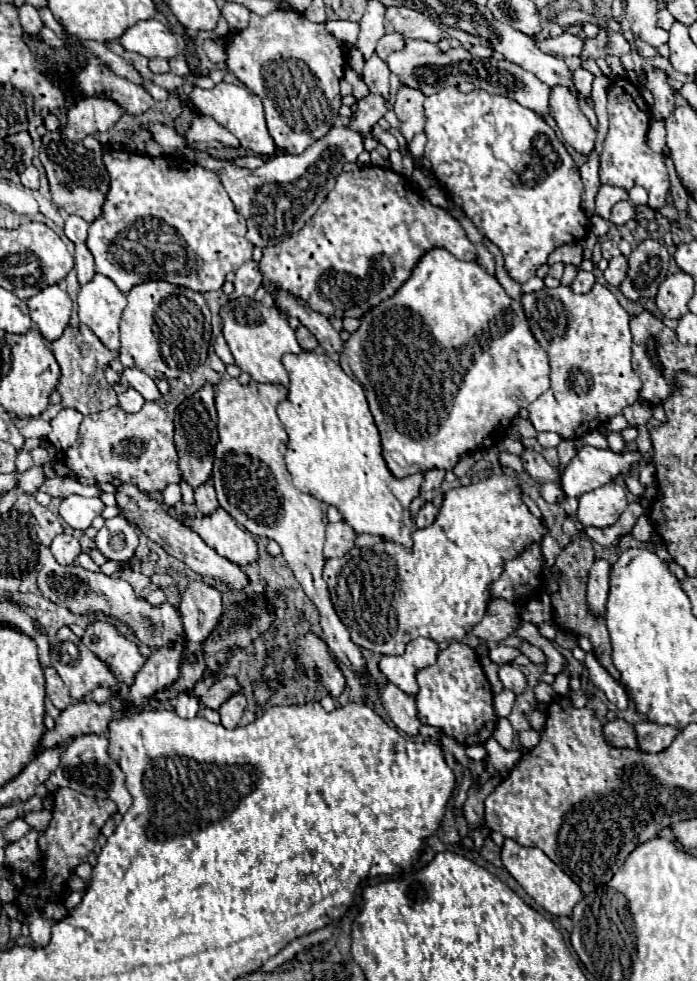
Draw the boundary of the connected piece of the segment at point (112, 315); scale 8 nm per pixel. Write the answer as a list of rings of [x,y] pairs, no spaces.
[[[96,274],[78,292],[78,316],[110,348],[120,350],[118,322],[126,308],[126,296],[104,274]]]

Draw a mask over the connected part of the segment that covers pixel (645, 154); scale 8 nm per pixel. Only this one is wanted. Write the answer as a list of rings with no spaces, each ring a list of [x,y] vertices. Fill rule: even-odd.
[[[618,78],[618,86],[608,86],[608,114],[610,128],[600,156],[600,182],[624,190],[632,190],[632,186],[642,186],[648,192],[648,206],[652,210],[664,208],[668,204],[666,198],[672,188],[666,158],[652,152],[646,144],[650,106],[644,102],[638,86],[634,86],[628,78]]]

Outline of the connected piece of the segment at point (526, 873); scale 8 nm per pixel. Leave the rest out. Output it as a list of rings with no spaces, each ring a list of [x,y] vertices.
[[[506,838],[502,846],[502,864],[526,890],[526,894],[532,896],[552,916],[570,916],[572,908],[582,900],[580,886],[572,878],[568,878],[540,848],[526,848]]]

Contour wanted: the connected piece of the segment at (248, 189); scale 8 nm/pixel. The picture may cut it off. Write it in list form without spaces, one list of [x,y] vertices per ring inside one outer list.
[[[150,124],[148,130],[152,132],[154,140],[164,148],[164,152],[184,154],[192,158],[196,164],[208,170],[216,170],[220,174],[222,184],[230,194],[230,200],[248,222],[246,238],[254,246],[262,246],[262,248],[284,242],[294,232],[298,232],[306,224],[306,220],[318,210],[318,206],[324,202],[326,194],[334,188],[336,176],[342,172],[342,166],[346,162],[356,162],[358,154],[364,152],[360,134],[348,128],[332,128],[324,138],[320,138],[308,150],[304,150],[304,154],[298,156],[280,154],[266,160],[266,164],[256,170],[248,170],[248,168],[236,170],[236,166],[228,166],[226,160],[214,160],[202,154],[200,150],[196,150],[194,146],[188,146],[182,140],[182,136],[178,136],[178,132],[170,126]]]

